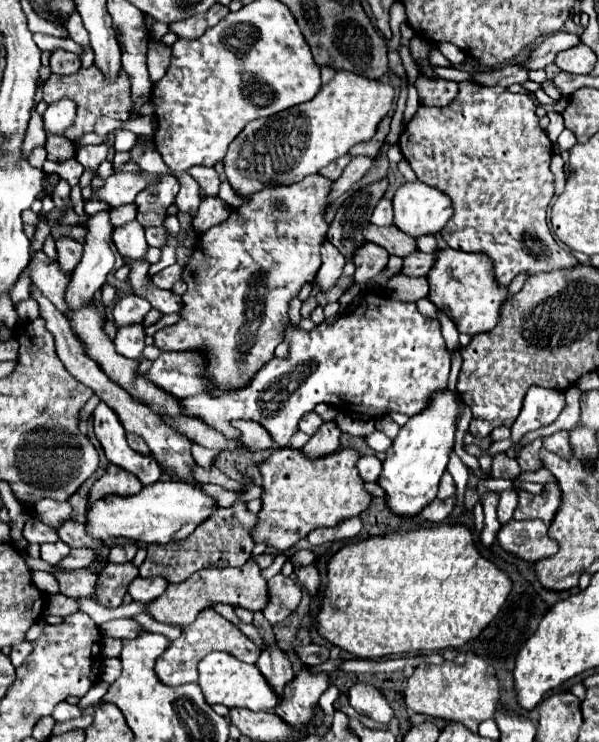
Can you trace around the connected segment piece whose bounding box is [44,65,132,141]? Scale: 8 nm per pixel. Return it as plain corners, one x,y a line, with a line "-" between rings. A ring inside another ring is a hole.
92,65
90,69
80,69
76,75
68,75
68,77
58,77
58,75
50,75
50,79
44,83
44,101
46,103
54,103
62,97
68,97
72,101
78,103
78,115
76,115
76,123
74,127
70,127
64,135
74,141
78,139
82,133
88,133
94,129
94,121
100,115
118,119
118,121
126,121
128,119
128,111
132,107
130,101
130,81
126,77
126,73
120,73
120,79
116,83
104,83
102,73
98,73
98,69

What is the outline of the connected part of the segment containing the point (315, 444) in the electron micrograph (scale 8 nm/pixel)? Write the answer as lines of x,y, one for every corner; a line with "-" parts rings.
330,421
330,423
322,423
320,429
310,437
310,441
302,447
302,451
308,455
308,457
324,457
324,455
330,455
330,453
336,453
340,449
340,437
342,437
342,431
340,427

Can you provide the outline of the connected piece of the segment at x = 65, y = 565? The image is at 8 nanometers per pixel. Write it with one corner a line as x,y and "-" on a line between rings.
72,549
70,555
60,561
60,567
62,569
82,569
82,567
88,567
90,563
94,563
98,557
98,549

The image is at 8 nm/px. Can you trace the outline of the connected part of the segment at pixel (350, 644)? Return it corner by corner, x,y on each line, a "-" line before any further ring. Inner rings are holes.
438,523
432,527
418,527
414,531
396,531
388,535
376,535
368,537
364,541
356,543
346,543
328,563
328,587
324,591
324,601
322,601
322,611
318,615
318,631
322,637
326,637
330,643
342,647
344,651
356,655
358,659
382,659
382,657
404,657
404,655
416,655
416,653
432,653
438,649
448,649
448,647
462,647
464,643
472,641
478,637
478,633
498,615
500,607
504,605
508,593
512,589
512,581
506,571
496,567
492,561
488,561
482,551
474,543
474,533
466,525
452,525
452,523

